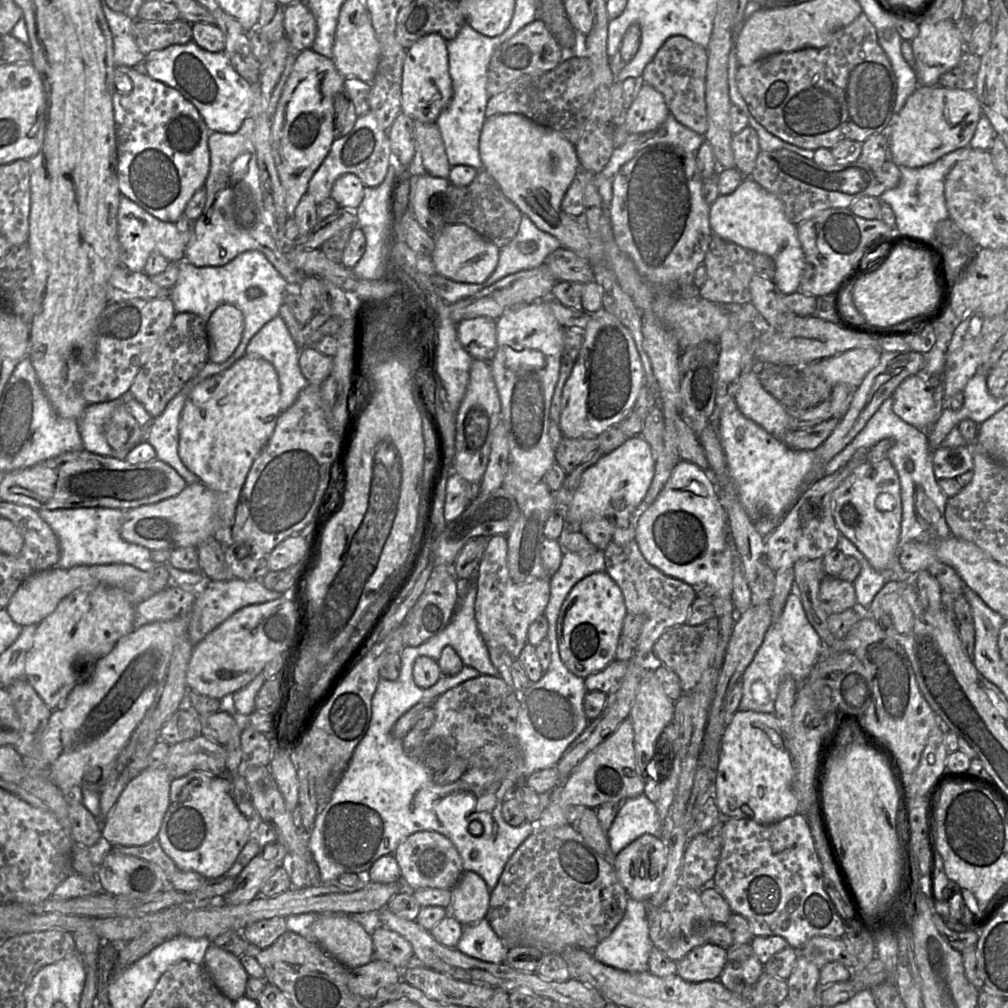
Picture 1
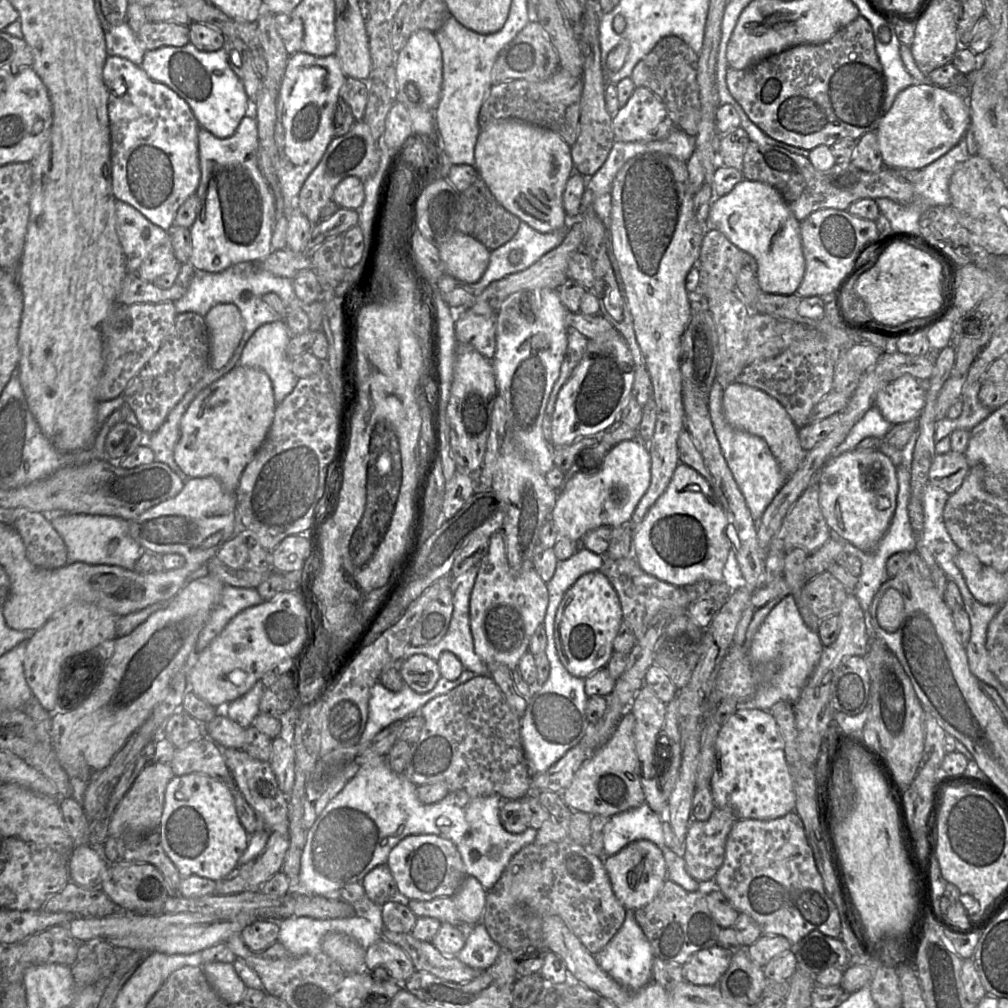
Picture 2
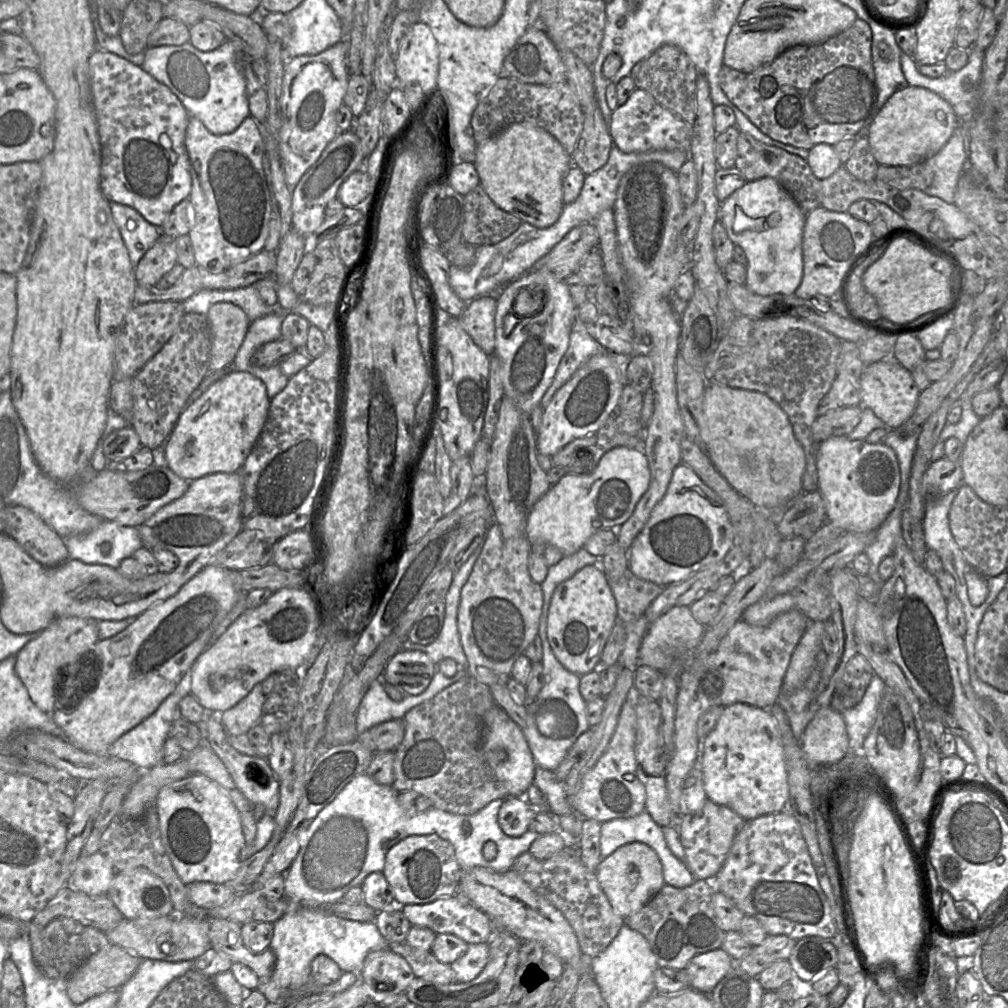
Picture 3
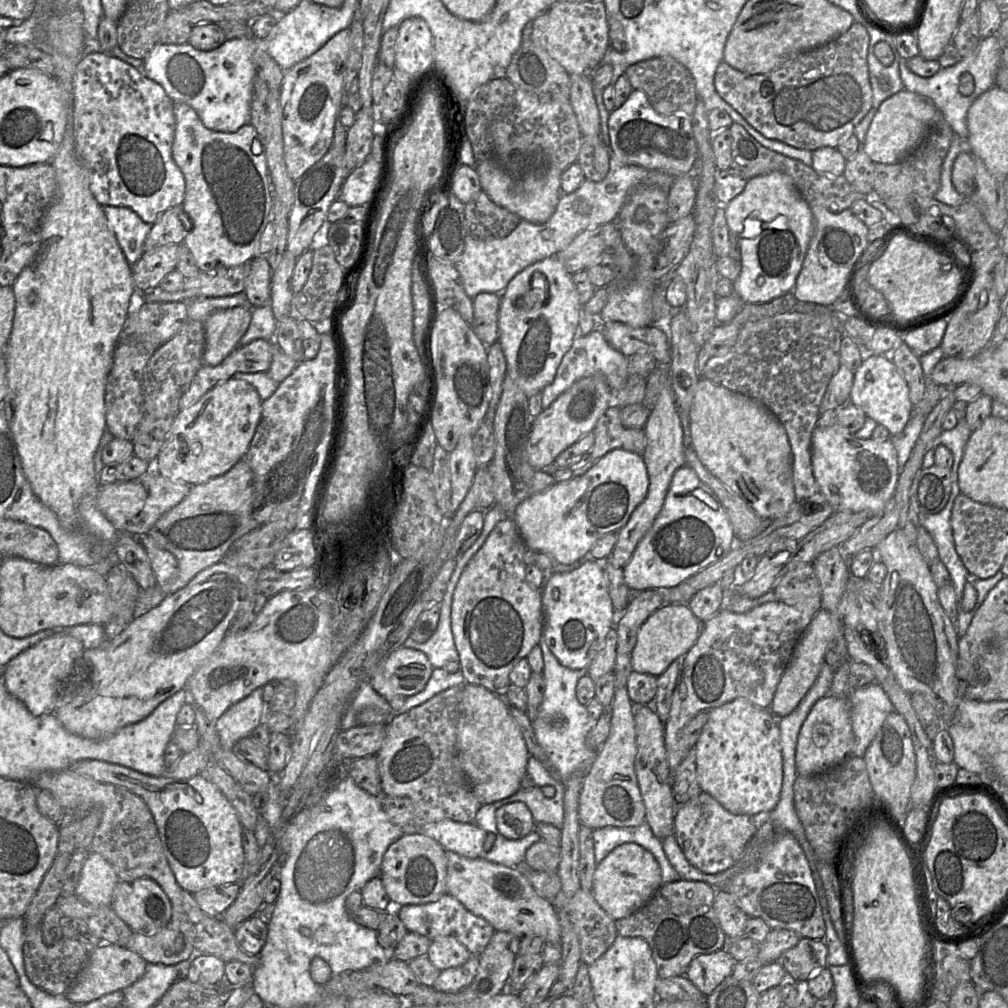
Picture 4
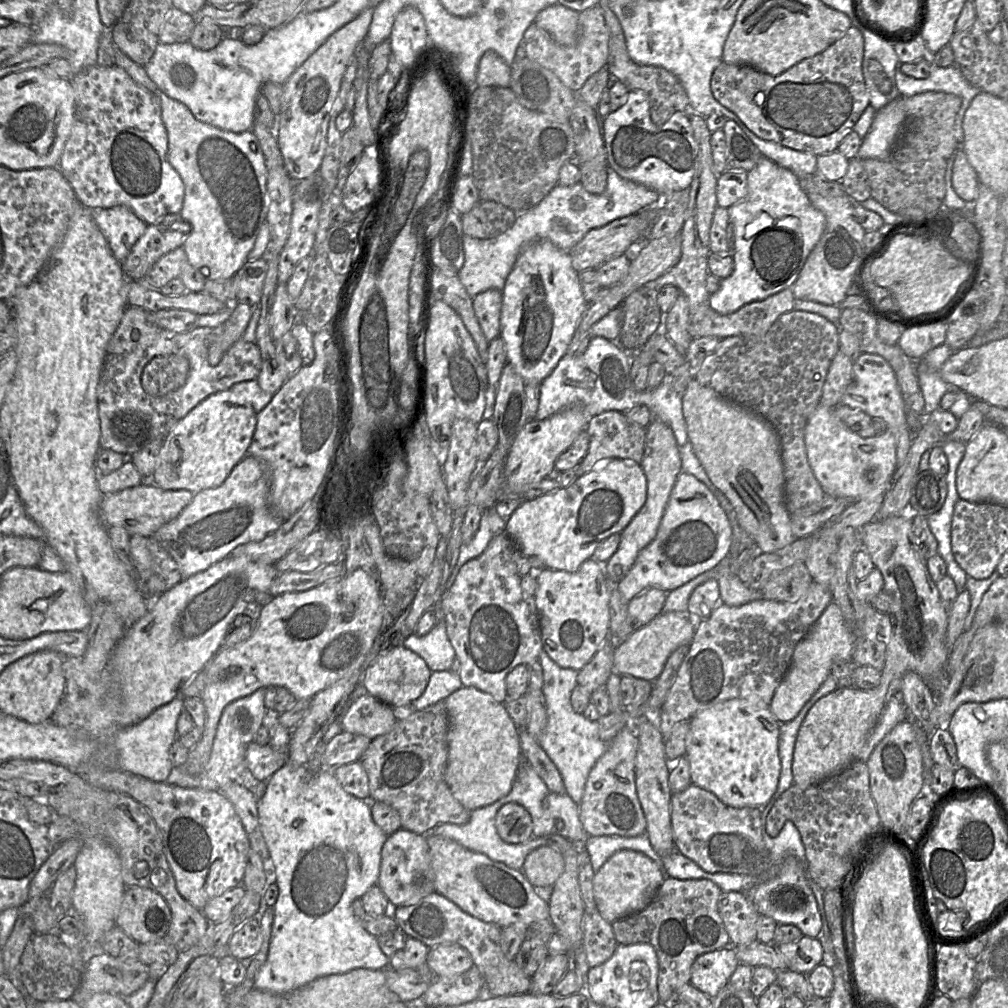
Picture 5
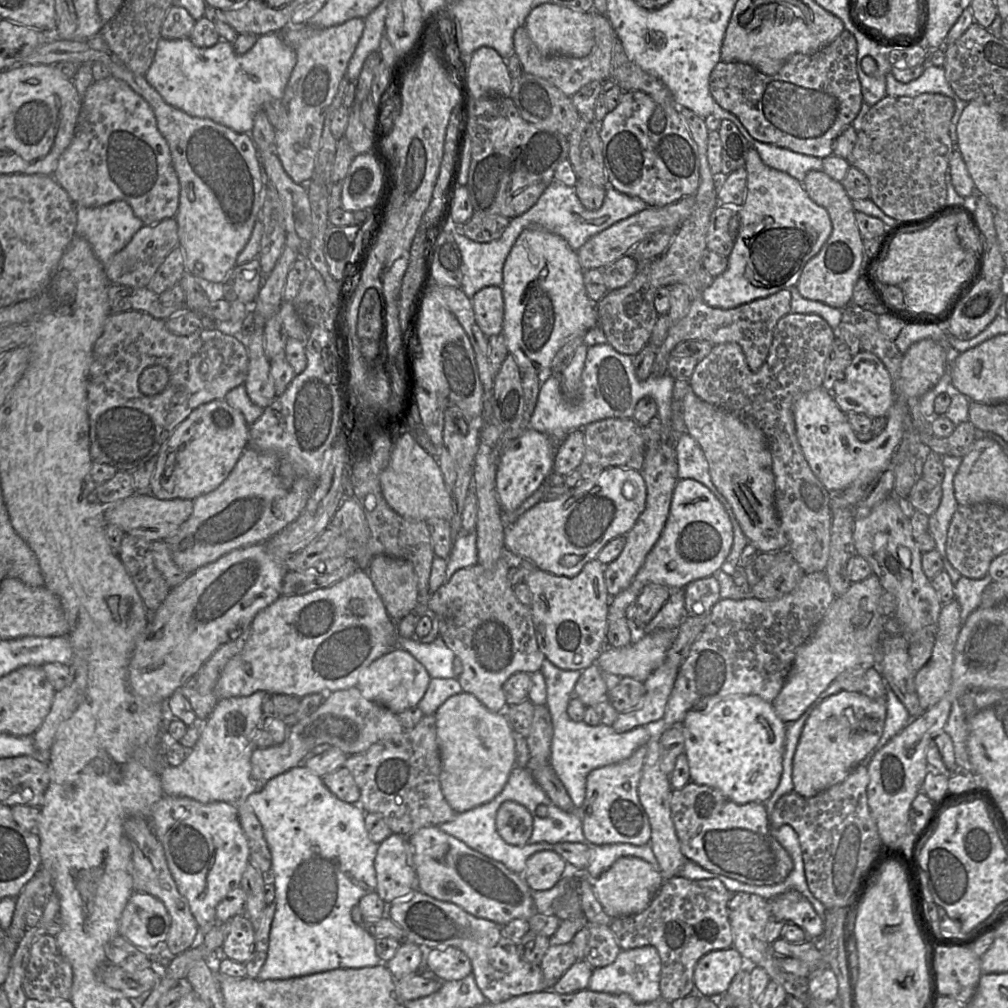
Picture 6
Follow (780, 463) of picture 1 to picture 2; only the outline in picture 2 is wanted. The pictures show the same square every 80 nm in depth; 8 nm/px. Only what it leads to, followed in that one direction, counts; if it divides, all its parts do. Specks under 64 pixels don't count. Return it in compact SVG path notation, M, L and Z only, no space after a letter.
M715 380L708 400L711 420L723 455L744 496L746 505L754 520L759 521L766 508L786 483L787 477L782 474L777 460L764 439L734 428L726 420L722 406L723 391L724 388Z

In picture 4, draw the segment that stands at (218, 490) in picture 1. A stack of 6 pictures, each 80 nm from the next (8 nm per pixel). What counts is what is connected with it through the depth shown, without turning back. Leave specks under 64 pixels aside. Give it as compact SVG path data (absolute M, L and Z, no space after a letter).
M234 377L218 384L197 402L179 411L156 457L154 469L173 482L190 486L227 473L244 459L261 418L262 400L249 383Z

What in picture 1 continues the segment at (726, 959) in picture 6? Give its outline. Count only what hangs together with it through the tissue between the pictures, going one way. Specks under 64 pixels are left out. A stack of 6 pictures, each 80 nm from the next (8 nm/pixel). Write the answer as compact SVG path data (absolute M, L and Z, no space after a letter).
M706 942L677 962L677 974L689 982L719 980L726 958L726 948Z

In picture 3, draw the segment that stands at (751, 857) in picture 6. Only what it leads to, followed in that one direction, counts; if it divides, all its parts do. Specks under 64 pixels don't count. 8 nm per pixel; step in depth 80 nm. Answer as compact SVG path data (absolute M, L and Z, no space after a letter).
M707 799L702 811L695 815L681 815L677 821L679 839L685 852L685 864L697 879L714 880L723 866L735 836L746 820L726 806Z

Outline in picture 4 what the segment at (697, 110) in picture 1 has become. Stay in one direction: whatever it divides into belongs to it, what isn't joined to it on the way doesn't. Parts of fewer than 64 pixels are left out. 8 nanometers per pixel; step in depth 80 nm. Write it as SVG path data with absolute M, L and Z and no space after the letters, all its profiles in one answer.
M661 56L629 66L624 75L635 90L642 90L653 109L661 115L679 114L691 117L697 104L695 81L689 70L670 56Z

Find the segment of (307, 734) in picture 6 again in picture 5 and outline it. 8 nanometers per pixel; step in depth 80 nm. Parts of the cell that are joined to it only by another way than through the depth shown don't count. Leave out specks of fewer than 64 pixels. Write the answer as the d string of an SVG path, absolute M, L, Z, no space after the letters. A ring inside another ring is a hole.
M369 694L348 703L338 719L341 732L363 735L371 740L388 733L397 721L393 707ZM252 741L246 749L246 766L259 781L268 780L288 762L287 752L277 752L270 745L259 745Z

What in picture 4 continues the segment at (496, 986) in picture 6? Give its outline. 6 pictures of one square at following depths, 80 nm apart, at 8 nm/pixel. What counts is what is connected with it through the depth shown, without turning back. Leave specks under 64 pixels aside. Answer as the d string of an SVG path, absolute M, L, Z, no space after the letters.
M443 894L439 899L426 904L397 907L397 914L407 931L423 935L431 941L443 936L454 937L462 943L472 955L477 956L483 953L495 932L495 929L489 922L468 911L450 894Z

